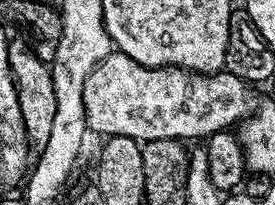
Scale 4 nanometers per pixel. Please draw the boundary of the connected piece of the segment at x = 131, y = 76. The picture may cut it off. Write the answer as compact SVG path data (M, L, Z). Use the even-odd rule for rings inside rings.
M114 50L103 62L98 64L89 77L83 91L88 130L94 135L108 137L122 135L131 137L144 145L160 139L208 140L216 131L232 128L244 121L257 110L259 98L252 86L245 80L235 77L224 69L212 77L202 75L199 71L186 71L184 67L144 67L122 51Z

